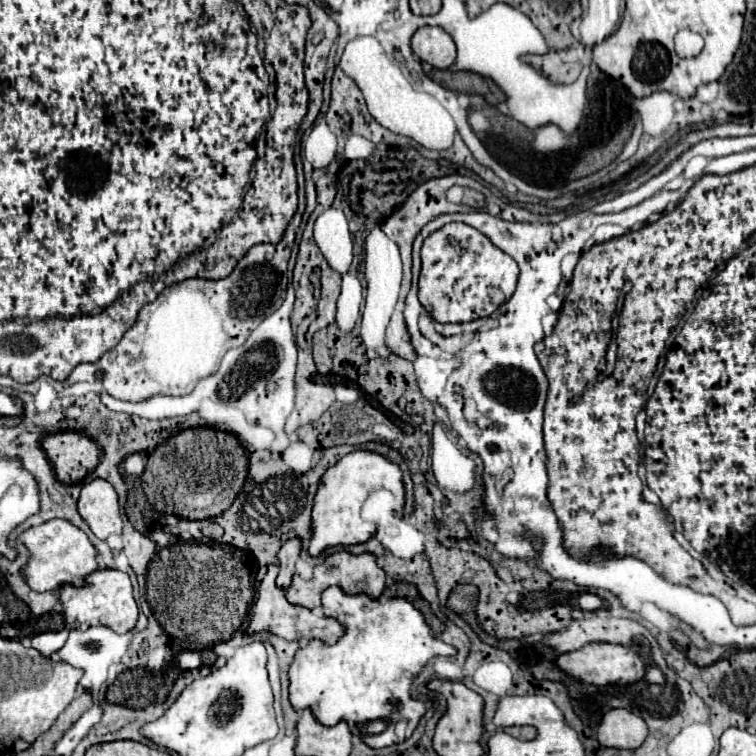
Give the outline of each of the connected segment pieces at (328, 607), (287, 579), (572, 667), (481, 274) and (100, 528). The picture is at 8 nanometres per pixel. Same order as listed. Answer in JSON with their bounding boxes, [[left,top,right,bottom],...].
[[289,587,457,749],[277,539,301,589],[557,643,645,685],[419,223,519,323],[77,479,123,539]]

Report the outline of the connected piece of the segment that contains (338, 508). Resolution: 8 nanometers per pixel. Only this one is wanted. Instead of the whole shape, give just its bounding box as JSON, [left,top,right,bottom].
[309,451,405,557]

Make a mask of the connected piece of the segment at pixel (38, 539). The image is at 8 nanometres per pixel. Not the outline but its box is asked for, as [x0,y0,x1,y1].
[17,519,97,593]

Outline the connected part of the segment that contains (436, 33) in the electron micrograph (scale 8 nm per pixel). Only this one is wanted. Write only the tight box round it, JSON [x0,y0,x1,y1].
[411,27,455,69]

